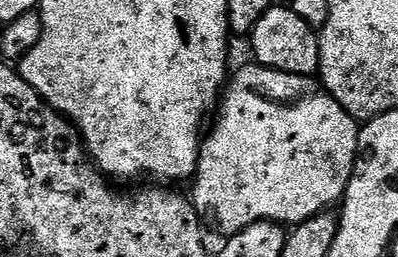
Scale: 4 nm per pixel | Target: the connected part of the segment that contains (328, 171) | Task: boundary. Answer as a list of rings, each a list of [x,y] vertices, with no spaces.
[[[251,65],[251,67],[242,67],[238,72],[233,72],[232,78],[227,82],[224,88],[224,94],[220,99],[220,106],[217,108],[216,116],[218,120],[209,128],[208,134],[203,138],[201,148],[198,152],[198,169],[192,180],[194,186],[194,195],[192,202],[194,208],[200,213],[210,211],[214,218],[214,223],[220,230],[226,231],[227,236],[232,236],[237,231],[248,229],[248,225],[257,223],[277,223],[279,225],[297,225],[306,219],[311,219],[314,215],[323,214],[330,206],[337,204],[342,196],[346,194],[346,186],[352,177],[354,168],[354,158],[358,152],[358,133],[360,130],[359,120],[353,115],[348,114],[346,110],[336,102],[331,95],[326,92],[317,78],[308,75],[293,75],[283,71],[273,71],[267,67]]]

